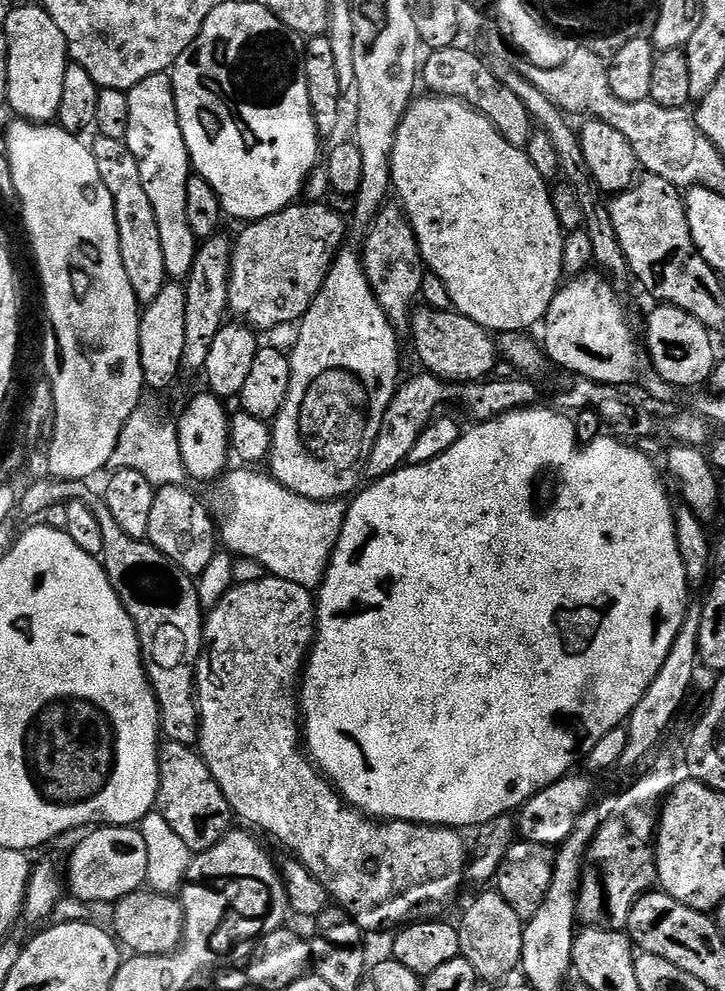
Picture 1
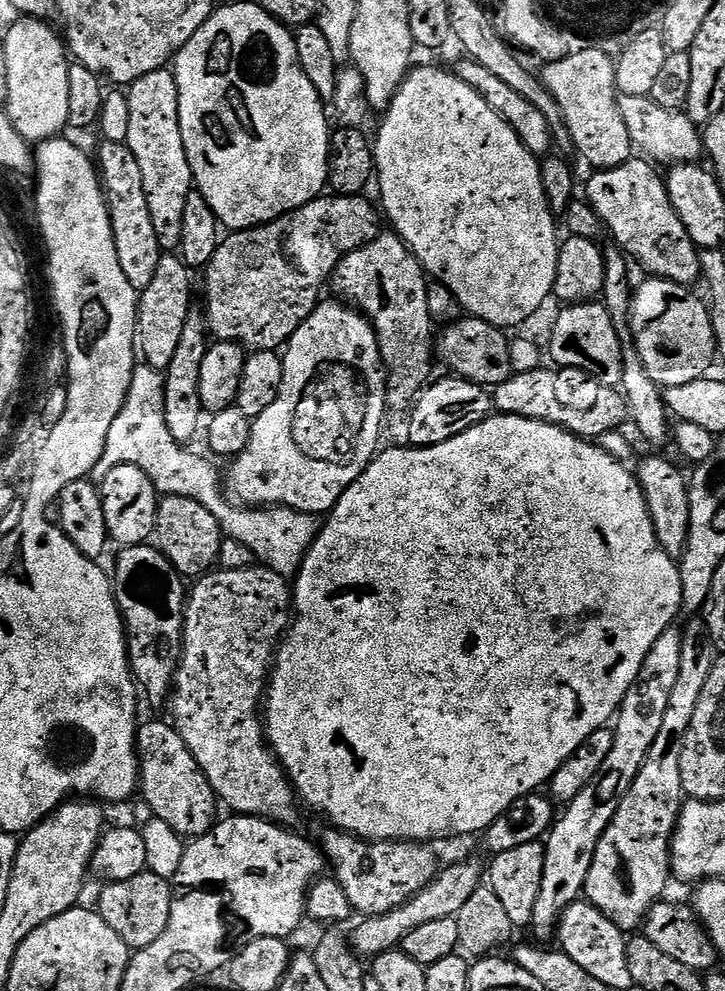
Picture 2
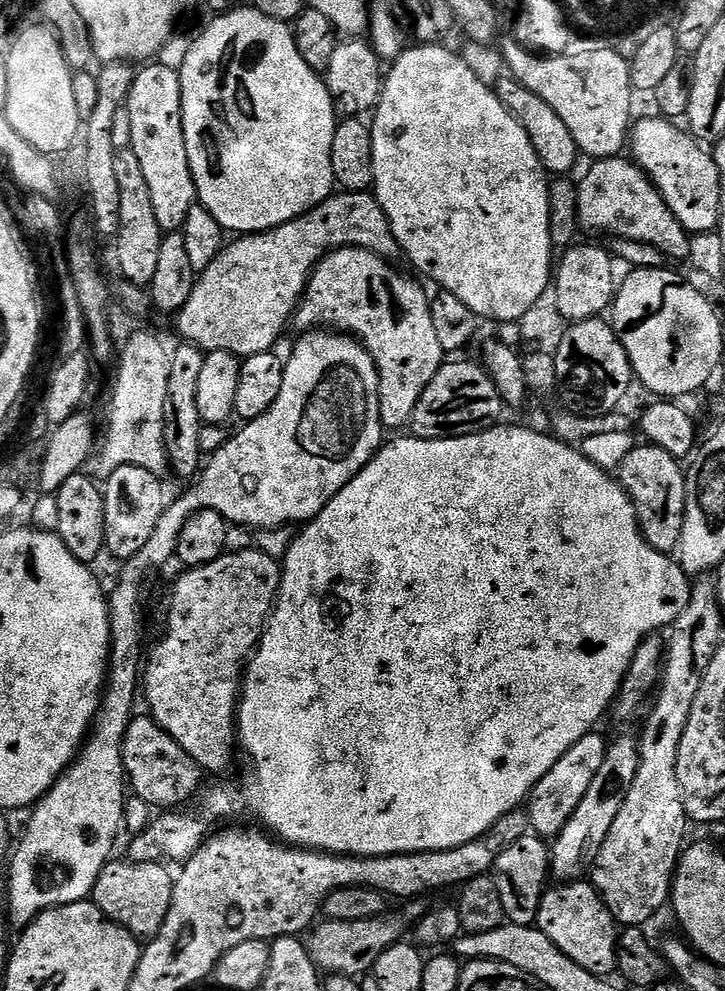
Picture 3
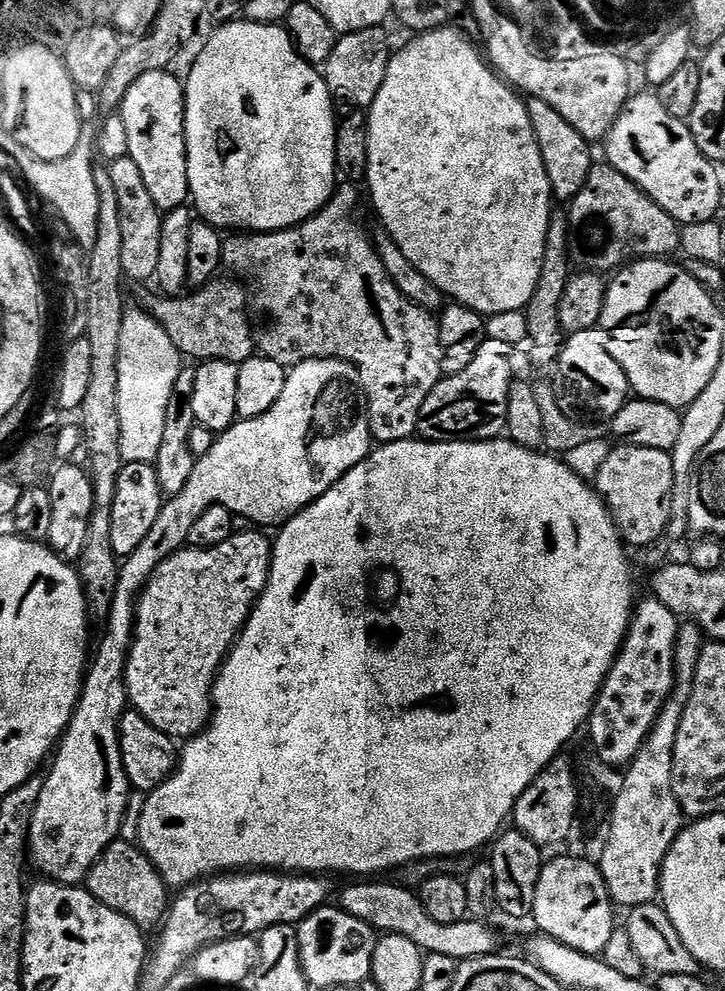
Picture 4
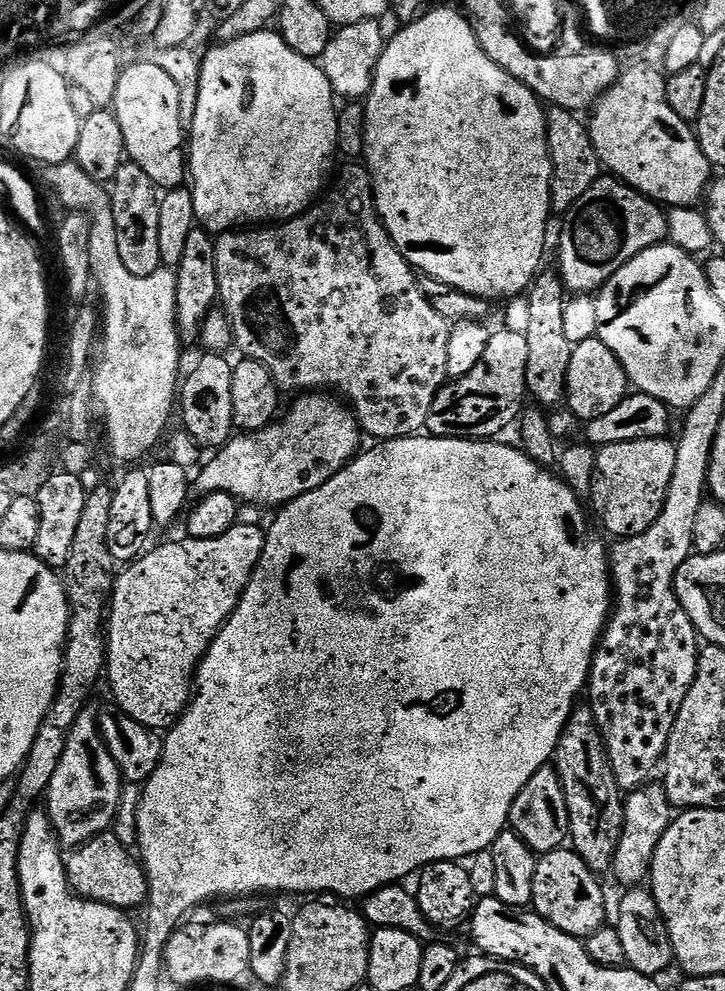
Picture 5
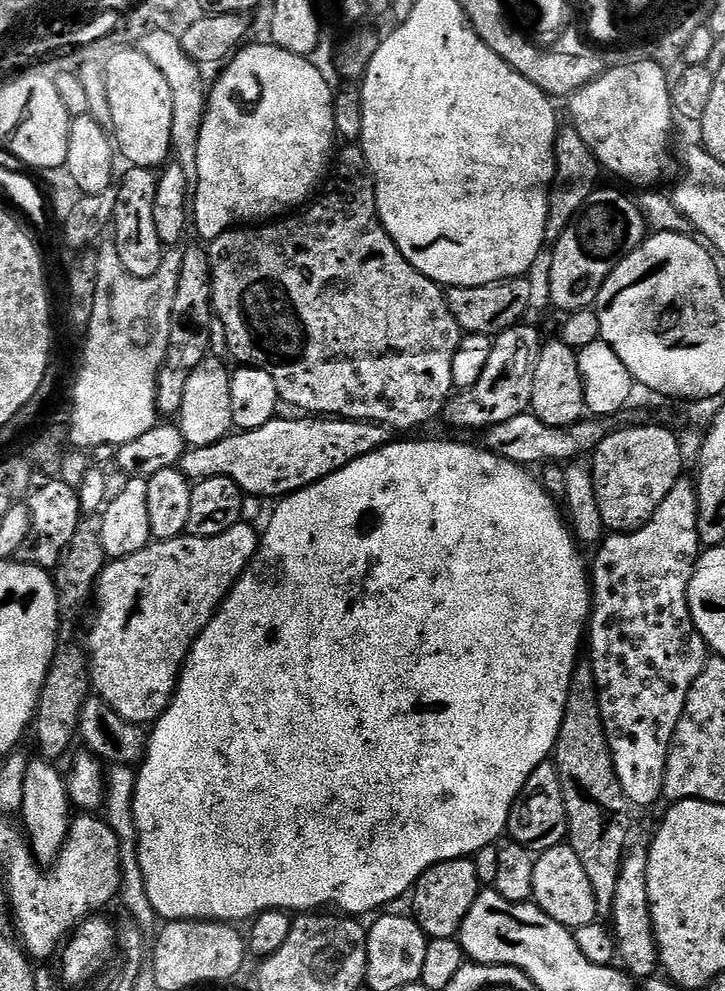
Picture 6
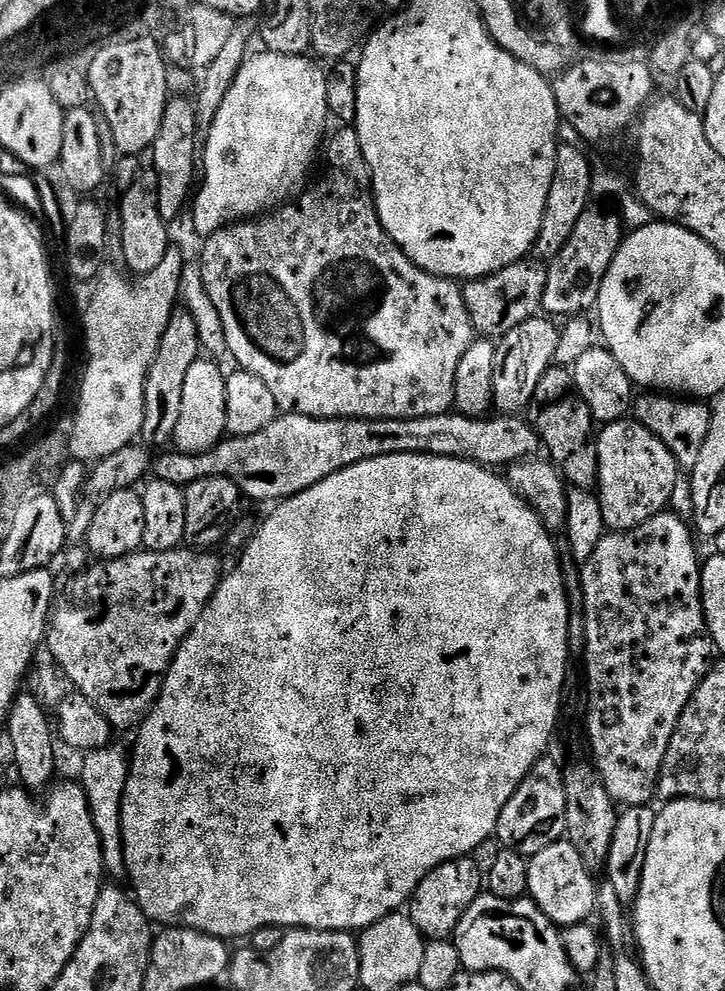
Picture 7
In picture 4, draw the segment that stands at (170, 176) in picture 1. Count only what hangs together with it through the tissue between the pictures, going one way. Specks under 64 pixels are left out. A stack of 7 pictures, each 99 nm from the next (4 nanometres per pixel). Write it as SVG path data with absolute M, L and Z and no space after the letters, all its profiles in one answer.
M150 70L150 74L142 74L130 90L126 90L126 98L120 103L118 115L126 126L126 142L128 154L138 165L146 187L154 198L154 206L163 214L175 208L187 205L190 200L188 191L188 151L184 141L184 84L168 70Z

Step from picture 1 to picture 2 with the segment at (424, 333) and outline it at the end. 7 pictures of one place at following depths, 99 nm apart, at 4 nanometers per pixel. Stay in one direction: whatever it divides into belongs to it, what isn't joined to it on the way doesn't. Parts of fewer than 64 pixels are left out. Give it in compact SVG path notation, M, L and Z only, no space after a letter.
M461 318L445 327L444 333L434 340L434 356L448 367L447 371L462 380L475 384L495 386L512 377L510 350L511 343L505 329L495 328L490 322L475 318Z

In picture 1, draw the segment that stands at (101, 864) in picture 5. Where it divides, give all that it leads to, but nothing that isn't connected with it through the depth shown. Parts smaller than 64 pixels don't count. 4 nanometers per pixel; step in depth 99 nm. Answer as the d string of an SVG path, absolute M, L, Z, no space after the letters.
M139 890L116 901L111 910L111 931L129 953L137 956L165 956L175 952L184 939L184 907L175 895Z

